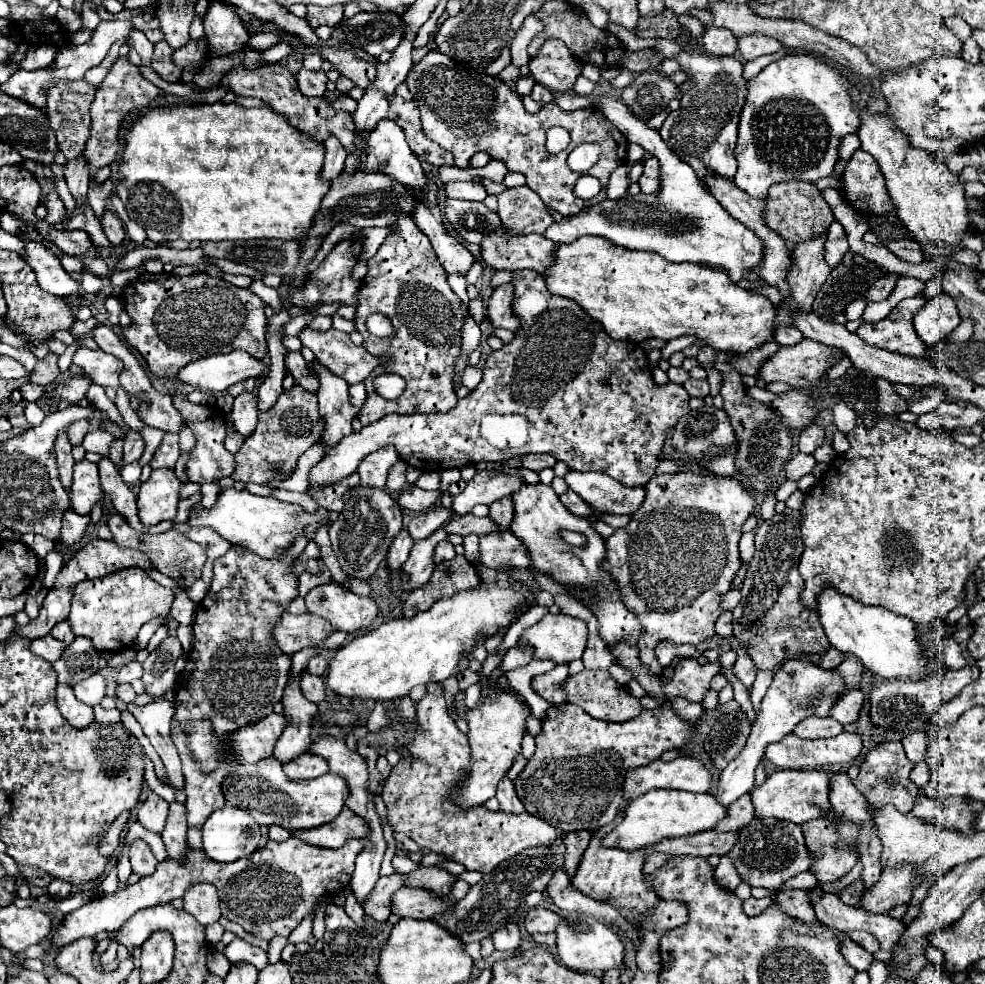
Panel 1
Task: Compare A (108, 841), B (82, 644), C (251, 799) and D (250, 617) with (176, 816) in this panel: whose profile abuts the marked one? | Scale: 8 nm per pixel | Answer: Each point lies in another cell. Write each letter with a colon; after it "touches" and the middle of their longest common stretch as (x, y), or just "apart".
A: apart
B: apart
C: apart
D: touches (187, 827)

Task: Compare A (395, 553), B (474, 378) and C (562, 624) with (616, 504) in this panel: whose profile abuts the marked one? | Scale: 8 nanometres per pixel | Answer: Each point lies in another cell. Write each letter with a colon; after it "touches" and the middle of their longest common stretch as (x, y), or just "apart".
A: apart
B: apart
C: apart

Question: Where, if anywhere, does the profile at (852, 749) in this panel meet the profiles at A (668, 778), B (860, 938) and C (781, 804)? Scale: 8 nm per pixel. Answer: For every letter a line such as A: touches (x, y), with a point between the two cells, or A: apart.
A: apart
B: apart
C: touches (801, 768)

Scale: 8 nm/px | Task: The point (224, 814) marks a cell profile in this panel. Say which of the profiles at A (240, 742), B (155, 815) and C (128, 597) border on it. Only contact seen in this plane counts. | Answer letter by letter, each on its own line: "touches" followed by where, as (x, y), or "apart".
A: apart
B: apart
C: apart

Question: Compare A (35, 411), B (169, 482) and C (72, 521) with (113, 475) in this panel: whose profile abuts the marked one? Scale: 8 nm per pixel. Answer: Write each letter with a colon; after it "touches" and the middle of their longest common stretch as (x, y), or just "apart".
A: apart
B: touches (137, 511)
C: apart

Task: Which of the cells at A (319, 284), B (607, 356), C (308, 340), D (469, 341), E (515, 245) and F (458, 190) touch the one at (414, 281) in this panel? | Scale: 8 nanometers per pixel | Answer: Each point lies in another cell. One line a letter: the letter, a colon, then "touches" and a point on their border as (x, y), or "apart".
A: touches (357, 294)
B: touches (412, 413)
C: touches (371, 353)
D: touches (460, 347)
E: apart
F: apart

